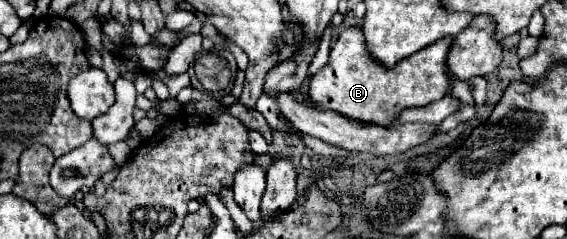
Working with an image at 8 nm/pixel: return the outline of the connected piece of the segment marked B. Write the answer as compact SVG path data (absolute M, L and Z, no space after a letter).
M357 26L345 28L339 34L335 46L331 48L327 64L313 76L309 96L323 110L337 110L343 116L357 118L361 122L391 126L393 116L397 116L401 108L427 106L447 94L447 86L451 80L447 68L447 54L451 44L453 36L445 36L425 46L423 50L411 54L409 58L403 58L393 68L385 68L369 54L363 30Z

